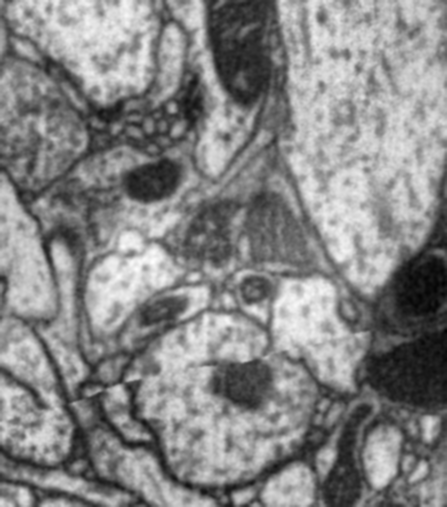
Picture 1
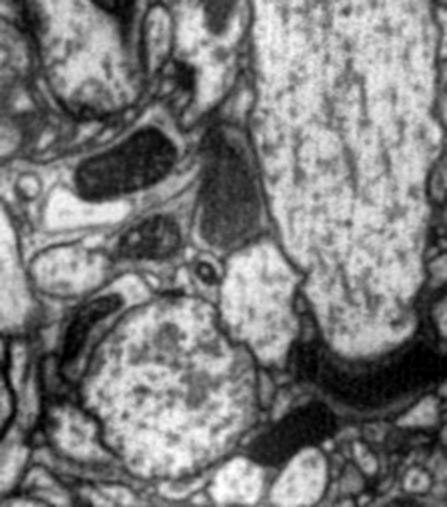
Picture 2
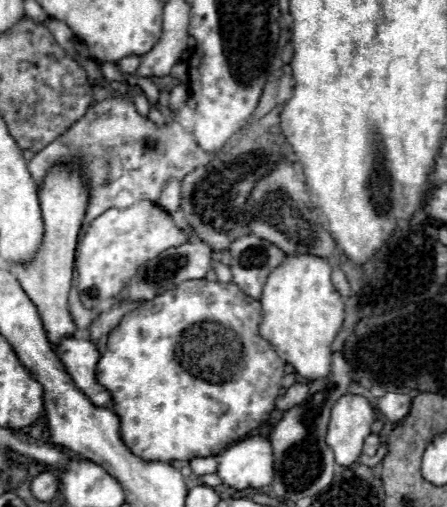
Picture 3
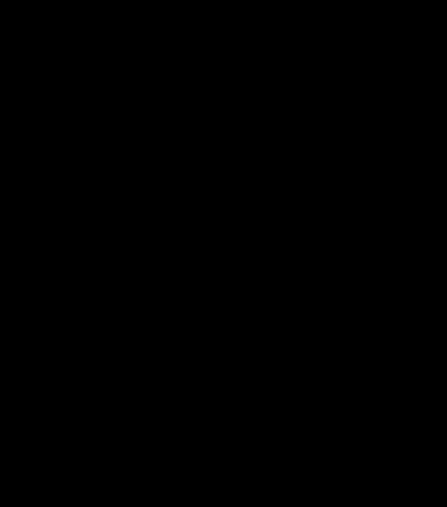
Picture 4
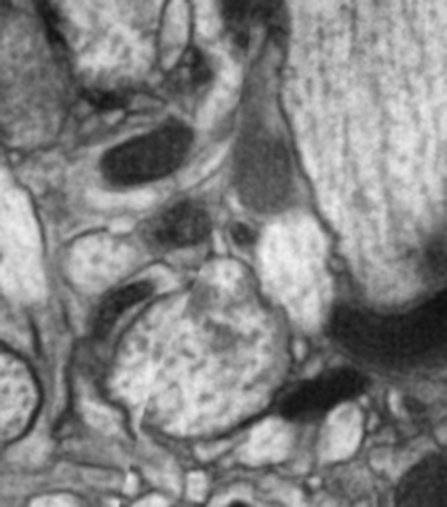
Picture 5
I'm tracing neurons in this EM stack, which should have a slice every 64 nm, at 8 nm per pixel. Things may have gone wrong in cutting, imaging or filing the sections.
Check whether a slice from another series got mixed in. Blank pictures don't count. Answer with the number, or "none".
none

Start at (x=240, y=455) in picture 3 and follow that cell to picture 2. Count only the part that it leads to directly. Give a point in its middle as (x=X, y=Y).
(x=240, y=482)

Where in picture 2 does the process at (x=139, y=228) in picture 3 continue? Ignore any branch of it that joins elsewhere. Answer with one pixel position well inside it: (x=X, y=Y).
(x=67, y=271)

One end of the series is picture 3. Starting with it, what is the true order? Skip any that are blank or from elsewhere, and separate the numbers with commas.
3, 1, 5, 2

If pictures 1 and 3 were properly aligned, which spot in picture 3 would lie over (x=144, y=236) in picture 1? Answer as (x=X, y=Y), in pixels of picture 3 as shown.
(x=139, y=197)

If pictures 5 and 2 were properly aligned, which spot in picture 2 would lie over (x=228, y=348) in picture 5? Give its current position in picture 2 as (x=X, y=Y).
(x=194, y=391)

